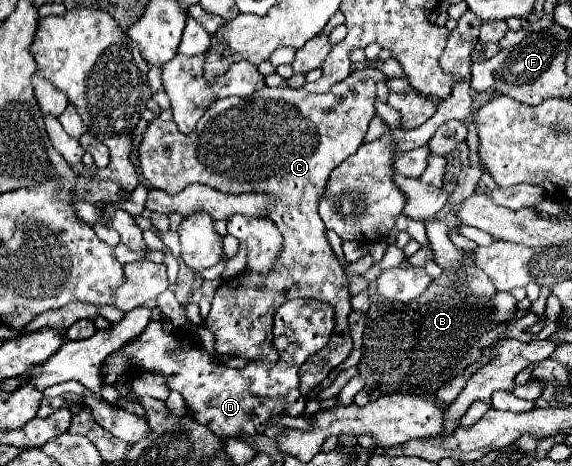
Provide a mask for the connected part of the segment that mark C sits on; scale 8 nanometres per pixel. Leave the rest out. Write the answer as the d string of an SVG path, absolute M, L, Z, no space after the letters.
M369 67L363 71L353 71L347 79L337 83L325 95L311 95L303 89L263 87L261 91L257 91L247 99L243 97L219 99L205 111L195 131L189 135L179 133L173 121L163 121L163 119L151 121L139 147L139 167L143 171L143 177L149 181L151 187L163 189L169 195L177 195L189 183L203 183L223 193L263 191L279 199L277 207L269 213L269 219L277 225L277 229L283 235L283 251L277 255L273 269L269 273L257 273L245 269L243 273L227 279L211 299L211 311L205 317L205 327L211 329L211 333L215 335L215 351L219 355L235 355L243 359L259 359L259 355L265 355L267 359L275 359L275 351L271 351L271 323L275 311L285 301L295 297L313 297L333 305L335 329L333 335L329 337L329 343L319 353L311 355L299 371L299 383L301 383L299 391L303 397L309 397L309 393L339 363L343 363L353 349L353 341L349 337L349 323L347 323L347 317L351 313L351 303L349 303L351 295L347 289L343 267L327 243L325 225L319 219L317 205L319 199L323 197L327 177L331 175L333 167L343 163L363 143L369 121L375 115L375 99L377 99L375 87L379 81L385 79L387 79L385 73L381 73L375 67Z

